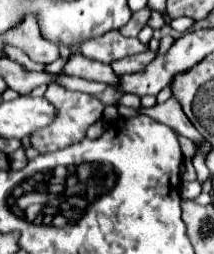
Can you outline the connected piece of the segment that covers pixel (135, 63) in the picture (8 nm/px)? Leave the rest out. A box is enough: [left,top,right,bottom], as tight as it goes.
[111,50,157,76]

